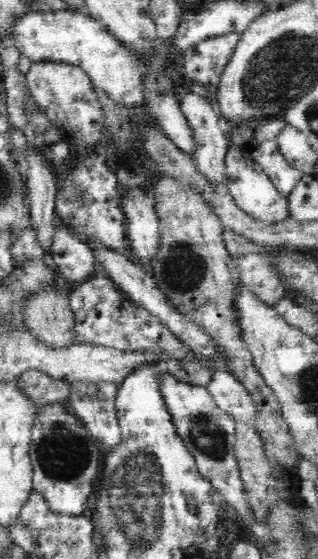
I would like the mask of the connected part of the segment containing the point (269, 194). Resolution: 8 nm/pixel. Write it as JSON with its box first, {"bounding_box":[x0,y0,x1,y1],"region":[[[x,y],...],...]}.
{"bounding_box":[224,146,291,223],"region":[[[229,146],[226,153],[224,183],[238,208],[241,208],[253,219],[265,221],[266,223],[277,223],[291,217],[287,196],[278,192],[278,189],[272,184],[262,167],[238,146]]]}

